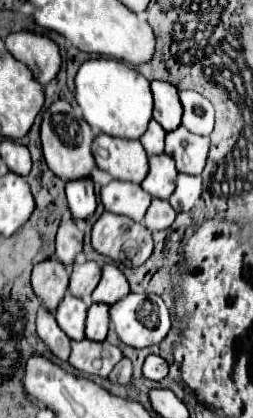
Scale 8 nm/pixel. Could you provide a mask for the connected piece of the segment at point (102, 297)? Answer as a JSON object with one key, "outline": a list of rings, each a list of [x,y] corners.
{"outline":[[[106,263],[102,267],[102,279],[100,279],[98,287],[92,293],[92,301],[112,305],[118,299],[126,297],[128,293],[130,293],[130,287],[128,287],[128,281],[126,281],[124,273],[116,265]]]}

